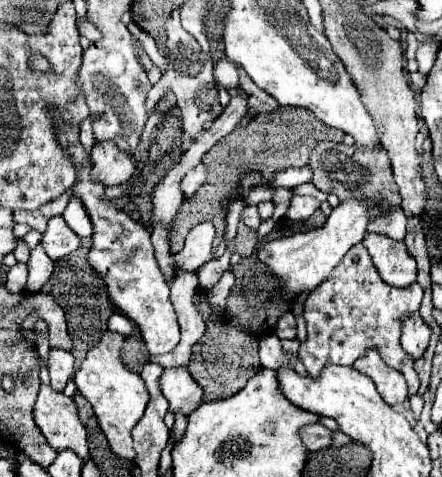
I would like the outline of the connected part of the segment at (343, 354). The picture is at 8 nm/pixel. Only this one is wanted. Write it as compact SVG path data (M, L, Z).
M356 244L346 252L342 262L332 270L328 282L322 282L312 290L306 300L304 318L308 324L308 340L300 346L300 360L306 366L310 378L318 378L322 366L340 364L352 366L366 350L378 350L382 360L404 374L408 385L408 397L416 394L420 386L416 379L416 370L412 358L400 346L402 334L402 316L412 314L420 308L424 292L420 284L406 288L386 286L374 268L368 250L362 244Z

